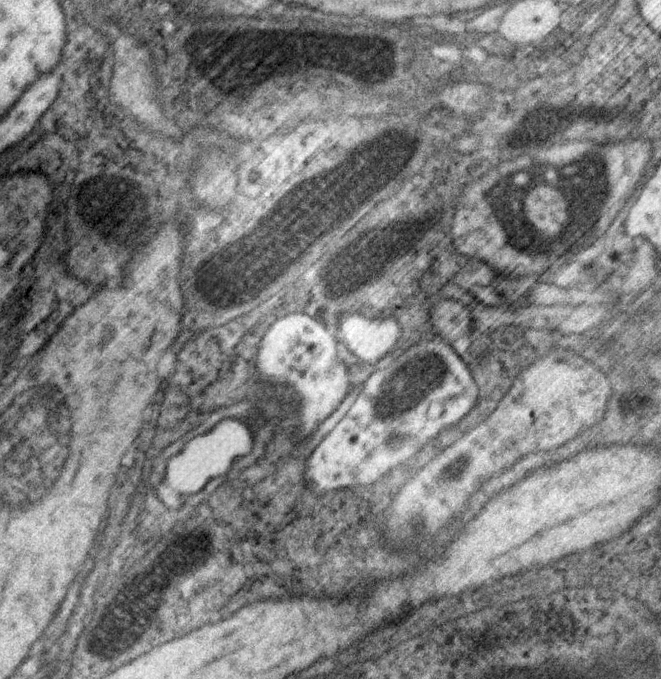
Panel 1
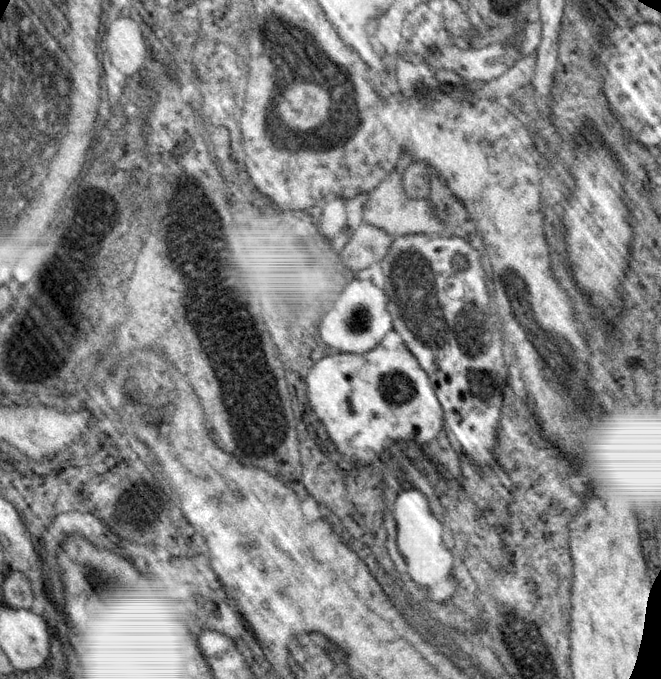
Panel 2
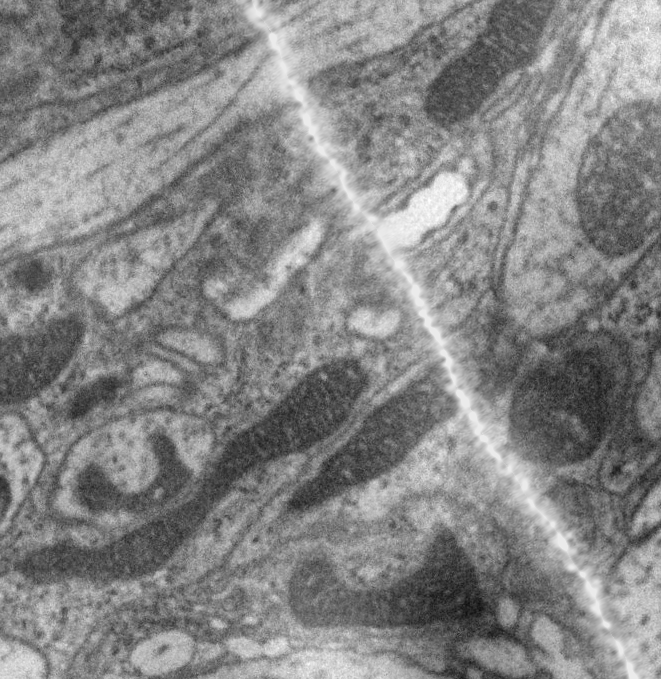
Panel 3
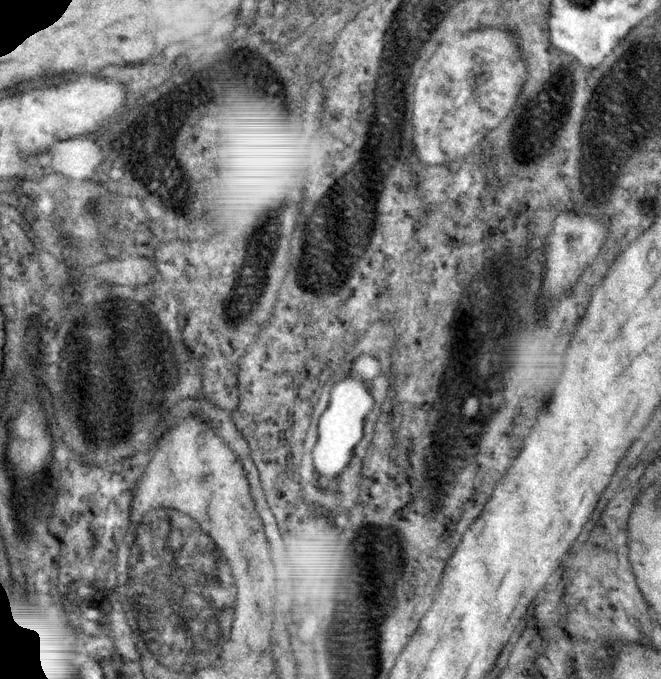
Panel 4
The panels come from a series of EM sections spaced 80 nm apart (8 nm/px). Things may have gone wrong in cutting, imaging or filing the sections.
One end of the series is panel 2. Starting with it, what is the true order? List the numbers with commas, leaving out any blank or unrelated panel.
2, 1, 3, 4

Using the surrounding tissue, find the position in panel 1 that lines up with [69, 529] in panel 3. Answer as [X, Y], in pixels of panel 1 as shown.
[612, 149]

